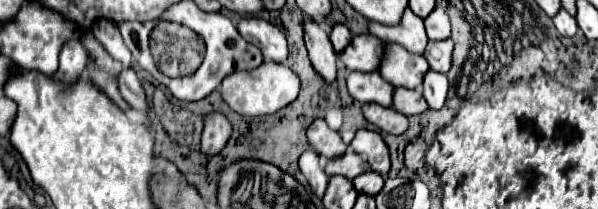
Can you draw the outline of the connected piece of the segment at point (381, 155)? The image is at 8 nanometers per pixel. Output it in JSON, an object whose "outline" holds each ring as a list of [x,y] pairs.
{"outline":[[[362,128],[362,130],[356,132],[356,136],[354,136],[354,140],[350,142],[350,146],[352,146],[354,152],[362,154],[362,156],[368,160],[368,164],[370,164],[370,168],[372,168],[374,172],[386,174],[386,172],[390,170],[388,146],[386,146],[386,142],[382,140],[382,136],[380,136],[378,132]]]}

